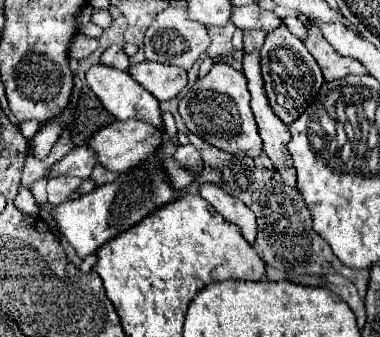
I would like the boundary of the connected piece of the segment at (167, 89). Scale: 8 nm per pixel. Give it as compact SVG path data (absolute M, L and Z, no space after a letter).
M144 60L140 64L130 66L128 72L144 90L148 90L160 102L178 96L188 84L186 70L168 66L168 64L160 64L160 62Z

